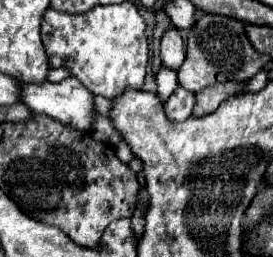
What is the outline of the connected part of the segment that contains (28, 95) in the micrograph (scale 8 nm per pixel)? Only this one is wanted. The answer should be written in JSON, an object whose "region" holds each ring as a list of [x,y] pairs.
{"region":[[[64,78],[62,82],[38,82],[38,84],[22,84],[22,102],[38,114],[46,114],[66,126],[72,126],[76,130],[90,130],[94,120],[94,96],[78,84],[76,78]]]}

